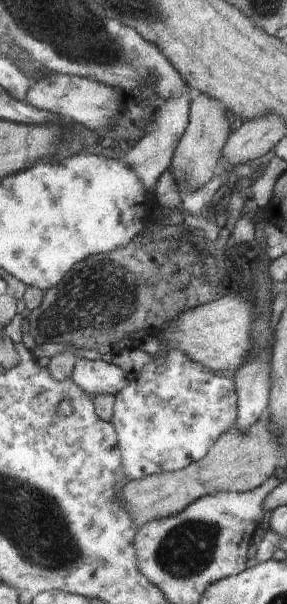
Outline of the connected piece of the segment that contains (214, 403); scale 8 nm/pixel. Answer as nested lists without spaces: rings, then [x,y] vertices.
[[[170,349],[166,354],[167,358],[162,364],[150,363],[145,365],[140,372],[131,372],[128,375],[128,384],[118,393],[115,394],[113,404],[113,417],[110,422],[115,425],[115,431],[118,433],[119,449],[123,457],[123,469],[125,475],[130,480],[143,479],[159,472],[179,471],[181,468],[187,467],[190,463],[203,459],[211,447],[218,442],[222,434],[230,431],[236,426],[238,419],[238,392],[236,390],[235,381],[229,377],[224,377],[216,372],[210,372],[207,366],[201,365],[199,362],[193,361],[186,353],[180,352],[178,349]]]

